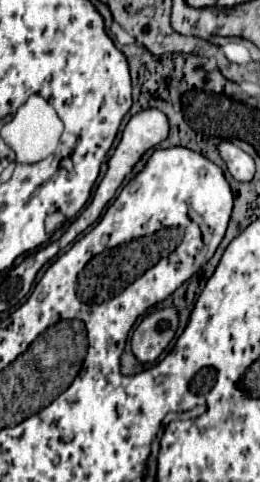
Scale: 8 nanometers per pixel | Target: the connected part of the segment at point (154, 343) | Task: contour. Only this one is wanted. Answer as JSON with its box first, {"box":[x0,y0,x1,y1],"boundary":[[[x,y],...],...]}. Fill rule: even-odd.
{"box":[131,307,179,363],"boundary":[[[173,307],[159,309],[147,315],[131,337],[131,347],[135,357],[143,363],[155,361],[175,337],[177,325],[179,325],[179,317]]]}

